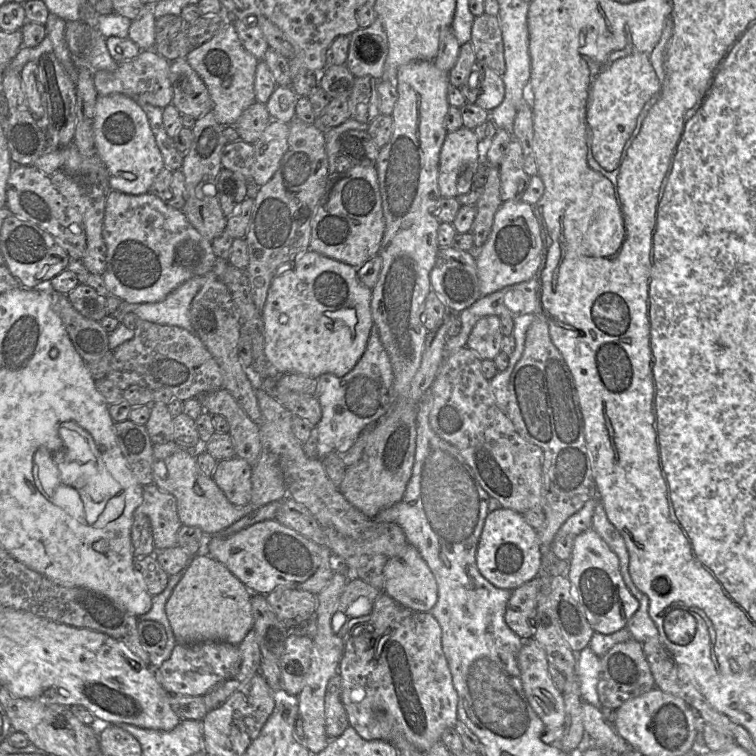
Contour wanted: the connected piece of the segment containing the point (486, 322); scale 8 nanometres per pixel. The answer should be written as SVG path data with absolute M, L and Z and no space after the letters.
M489 315L480 318L475 323L466 345L481 360L493 360L501 351L502 338L499 317Z

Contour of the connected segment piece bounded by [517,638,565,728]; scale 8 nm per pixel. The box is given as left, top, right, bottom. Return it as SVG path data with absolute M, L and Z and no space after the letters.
M533 638L524 640L517 663L523 691L532 709L544 725L564 728L564 698L549 676L545 651Z

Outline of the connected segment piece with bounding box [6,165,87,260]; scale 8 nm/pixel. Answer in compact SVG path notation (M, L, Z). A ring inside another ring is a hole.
M15 165L7 180L6 206L11 214L35 224L56 238L59 245L67 251L70 259L83 258L87 246L83 218L53 185L50 176L34 166Z

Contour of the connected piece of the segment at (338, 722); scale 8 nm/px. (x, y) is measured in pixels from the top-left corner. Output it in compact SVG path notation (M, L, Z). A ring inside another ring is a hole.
M339 672L329 681L325 696L325 723L329 739L343 734L350 725L342 703L342 682Z

